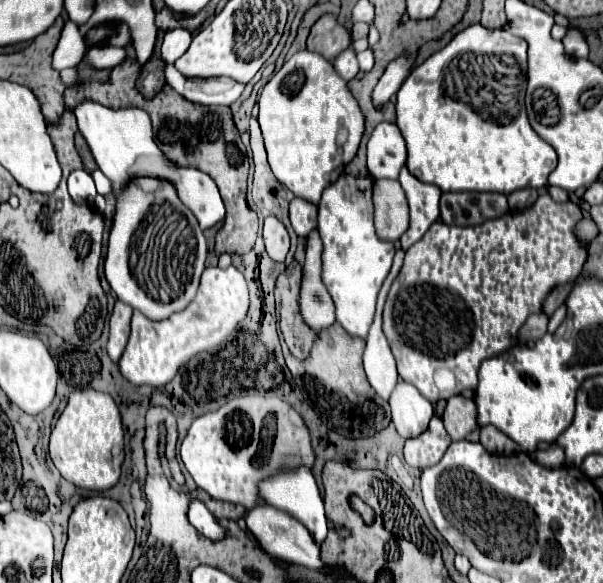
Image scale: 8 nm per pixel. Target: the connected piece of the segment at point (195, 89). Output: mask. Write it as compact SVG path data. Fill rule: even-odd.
M173 65L165 67L165 79L181 97L199 105L231 105L245 87L229 77L185 79Z

